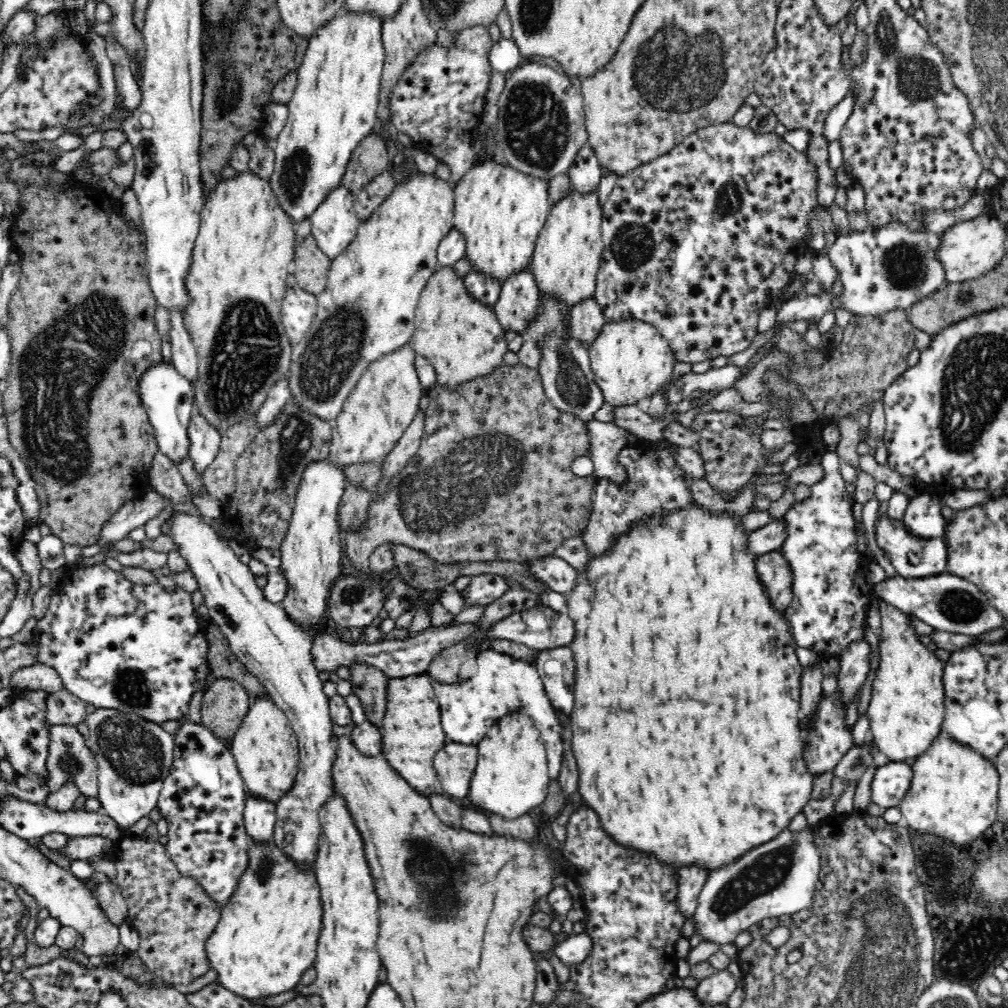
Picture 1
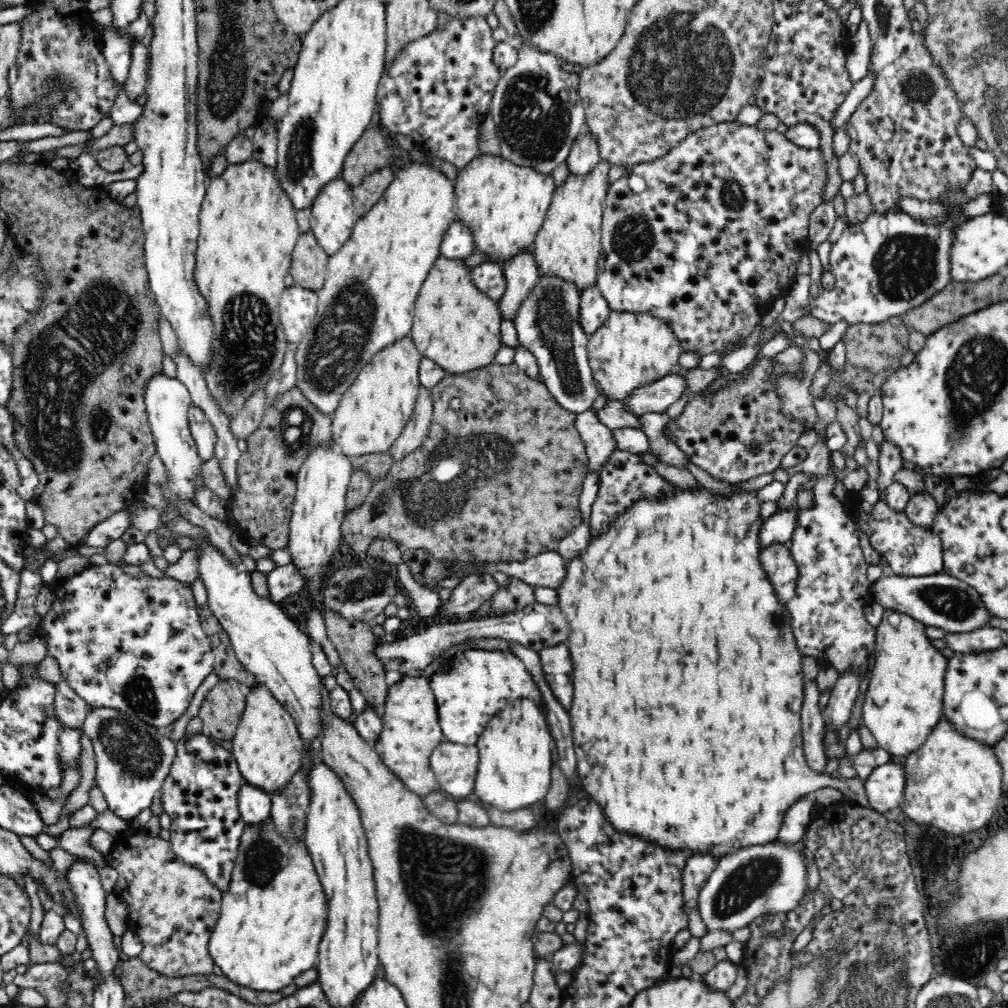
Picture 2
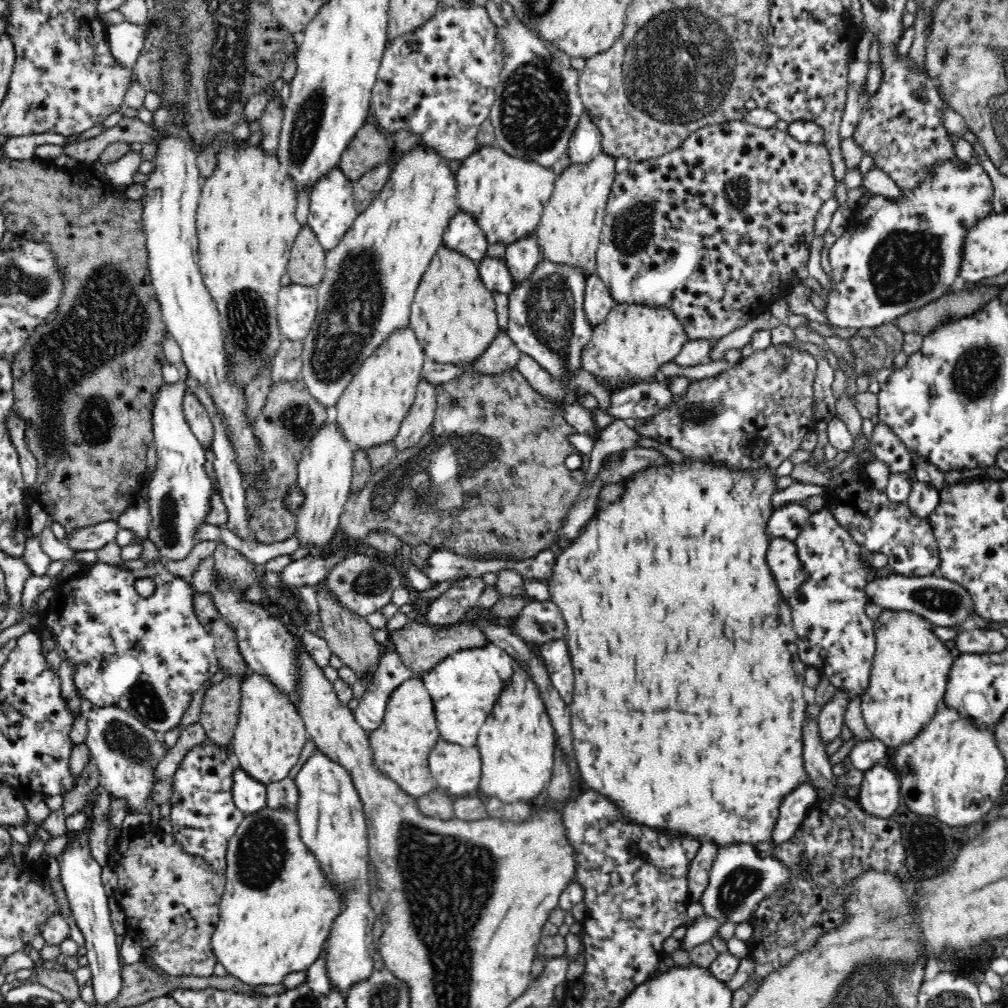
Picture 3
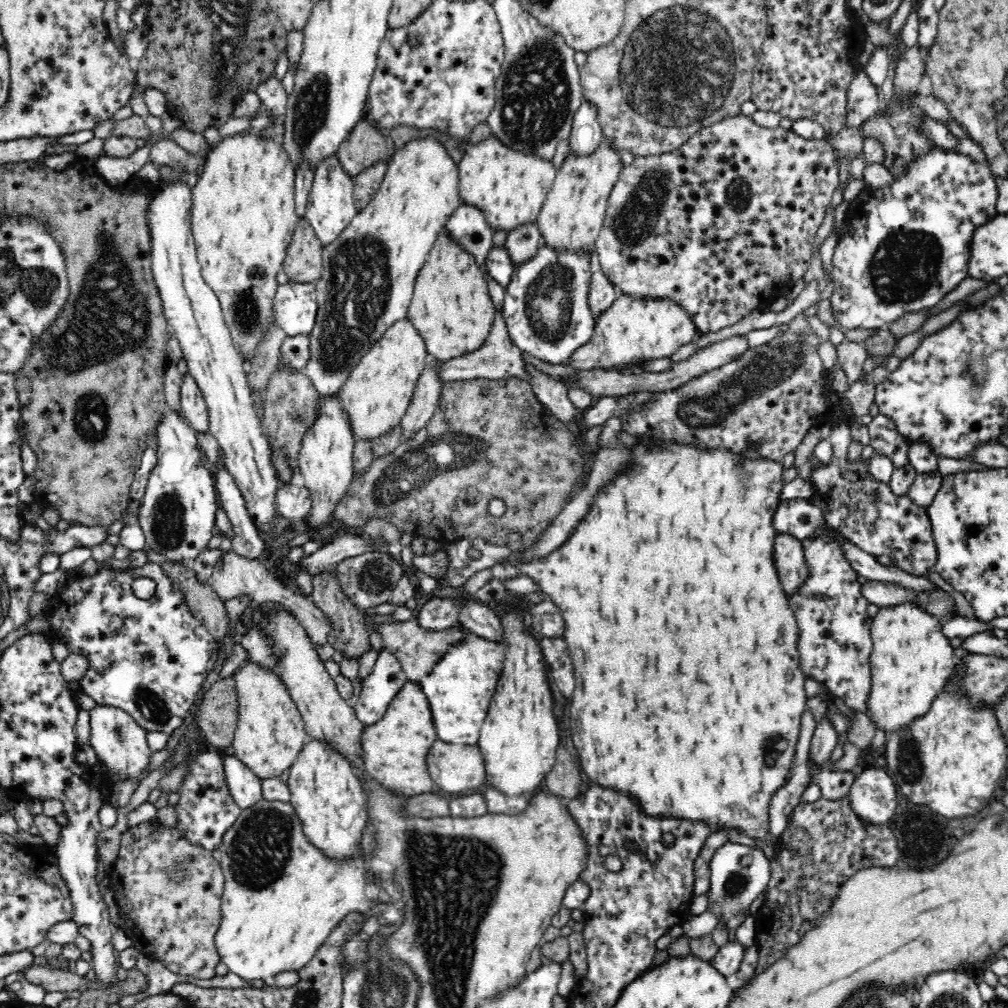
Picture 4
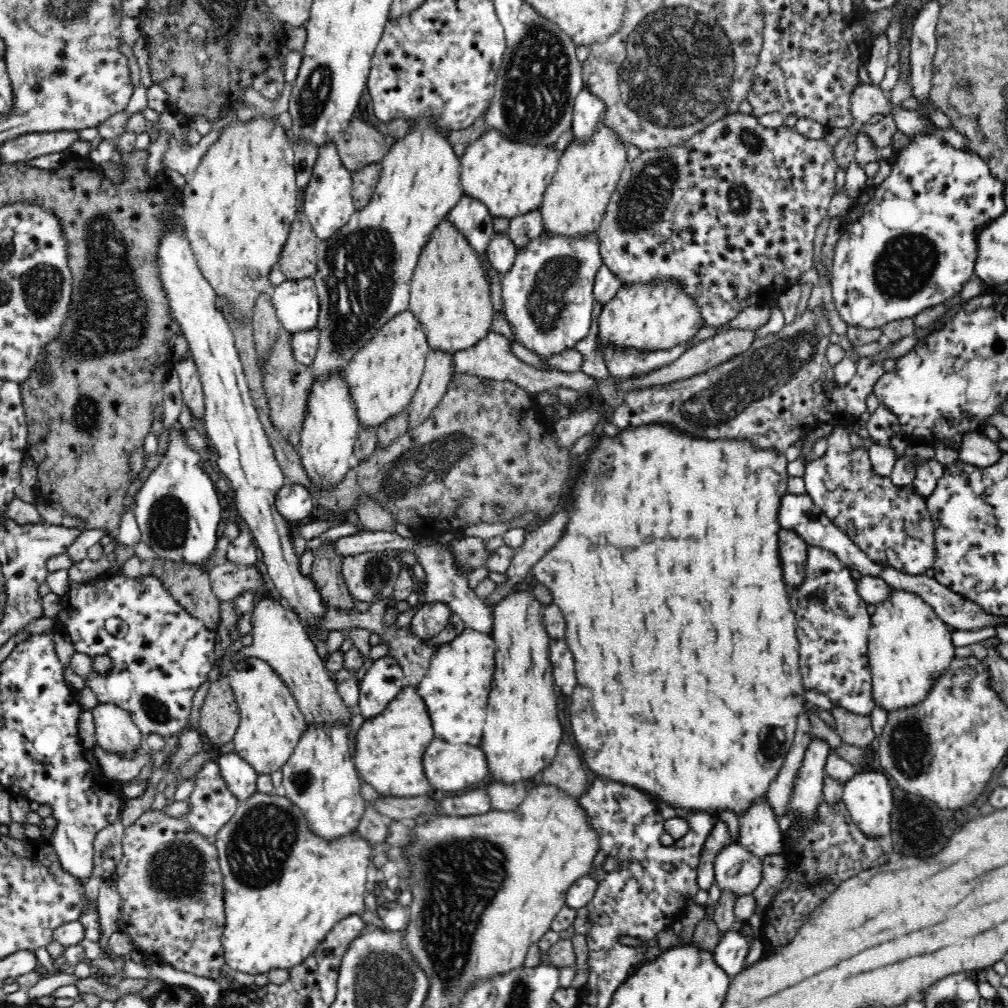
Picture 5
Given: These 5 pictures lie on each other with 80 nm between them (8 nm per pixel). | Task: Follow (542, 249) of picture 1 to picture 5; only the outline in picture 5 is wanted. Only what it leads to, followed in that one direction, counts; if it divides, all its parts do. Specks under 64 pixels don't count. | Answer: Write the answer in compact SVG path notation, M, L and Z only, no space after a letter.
M600 116L592 136L586 140L574 137L559 157L557 170L541 202L540 211L545 230L564 236L582 236L586 232L599 230L608 201L616 190L627 162L626 144L620 140L619 134L603 121L603 116Z

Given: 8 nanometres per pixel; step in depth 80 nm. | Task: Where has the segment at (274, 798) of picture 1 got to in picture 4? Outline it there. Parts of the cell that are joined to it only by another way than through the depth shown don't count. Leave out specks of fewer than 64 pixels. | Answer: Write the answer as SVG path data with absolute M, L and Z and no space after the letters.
M247 659L232 676L234 677L234 688L237 690L239 715L229 751L246 764L260 779L280 776L286 768L290 768L290 764L296 760L302 744L310 738L297 704L293 701L278 673L260 666L251 659Z

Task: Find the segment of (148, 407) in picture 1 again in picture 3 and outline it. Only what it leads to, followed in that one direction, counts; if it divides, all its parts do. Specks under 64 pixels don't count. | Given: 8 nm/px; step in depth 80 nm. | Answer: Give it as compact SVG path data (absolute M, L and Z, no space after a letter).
M183 383L167 384L155 394L153 441L156 445L157 464L148 478L148 504L151 520L148 523L147 538L169 560L184 560L200 542L196 530L207 524L210 498L216 492L215 482L204 470L205 450L189 428L182 408Z

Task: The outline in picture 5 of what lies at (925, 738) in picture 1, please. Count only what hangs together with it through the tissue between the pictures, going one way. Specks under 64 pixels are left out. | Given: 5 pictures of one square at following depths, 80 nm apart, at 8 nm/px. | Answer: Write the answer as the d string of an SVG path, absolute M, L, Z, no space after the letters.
M890 586L890 596L875 605L870 620L867 657L874 702L892 712L925 700L934 680L955 657L956 646L952 643L954 630L915 592L893 586Z

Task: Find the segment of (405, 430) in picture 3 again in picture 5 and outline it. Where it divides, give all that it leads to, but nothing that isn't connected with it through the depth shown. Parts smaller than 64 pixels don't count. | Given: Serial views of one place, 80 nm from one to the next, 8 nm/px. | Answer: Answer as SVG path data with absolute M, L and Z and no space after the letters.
M430 347L418 388L407 406L410 414L409 428L422 425L446 394L451 378L456 374L453 356L445 350L433 350Z

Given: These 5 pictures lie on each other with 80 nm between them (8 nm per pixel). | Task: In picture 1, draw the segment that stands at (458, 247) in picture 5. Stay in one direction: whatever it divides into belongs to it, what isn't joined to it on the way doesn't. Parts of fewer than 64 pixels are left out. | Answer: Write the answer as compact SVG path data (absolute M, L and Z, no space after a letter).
M442 264L434 270L433 276L430 276L420 294L415 310L414 334L410 338L410 343L417 354L426 357L435 368L437 384L443 384L446 388L458 386L476 376L488 376L492 370L496 370L503 364L502 358L508 352L504 337L505 330L500 324L493 306L488 306L471 296L467 291L464 277L459 275L453 266L443 266Z

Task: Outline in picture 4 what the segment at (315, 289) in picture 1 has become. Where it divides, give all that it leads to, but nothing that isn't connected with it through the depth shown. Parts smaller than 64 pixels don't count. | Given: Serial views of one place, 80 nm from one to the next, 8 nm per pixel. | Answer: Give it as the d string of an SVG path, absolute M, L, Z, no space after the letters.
M300 217L282 262L288 280L301 283L318 280L322 274L322 246L312 225Z

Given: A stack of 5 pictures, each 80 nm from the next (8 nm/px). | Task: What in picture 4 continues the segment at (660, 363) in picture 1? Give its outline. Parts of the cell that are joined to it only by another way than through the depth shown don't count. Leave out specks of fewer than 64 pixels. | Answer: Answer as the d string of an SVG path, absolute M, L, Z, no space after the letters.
M619 293L610 308L594 316L595 331L592 338L584 346L578 347L564 364L575 370L618 371L630 370L634 364L644 364L654 358L672 356L681 346L698 336L693 318L675 300Z

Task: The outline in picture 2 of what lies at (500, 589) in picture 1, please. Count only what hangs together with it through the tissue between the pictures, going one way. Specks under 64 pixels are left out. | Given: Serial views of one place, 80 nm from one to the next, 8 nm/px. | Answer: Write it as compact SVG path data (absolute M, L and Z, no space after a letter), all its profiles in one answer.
M491 574L468 575L451 588L446 601L440 602L435 618L451 621L455 617L478 611L480 604L490 600L496 590L498 584Z

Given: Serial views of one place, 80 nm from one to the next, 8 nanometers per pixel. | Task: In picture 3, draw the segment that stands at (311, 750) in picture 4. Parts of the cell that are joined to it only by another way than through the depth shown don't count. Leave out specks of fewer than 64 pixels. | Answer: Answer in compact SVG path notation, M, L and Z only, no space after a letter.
M319 748L303 762L293 779L298 789L296 814L304 844L316 855L327 879L337 888L347 888L346 908L334 920L327 940L328 975L334 986L347 992L354 982L367 980L374 971L374 912L369 904L369 841L363 802L350 773Z

